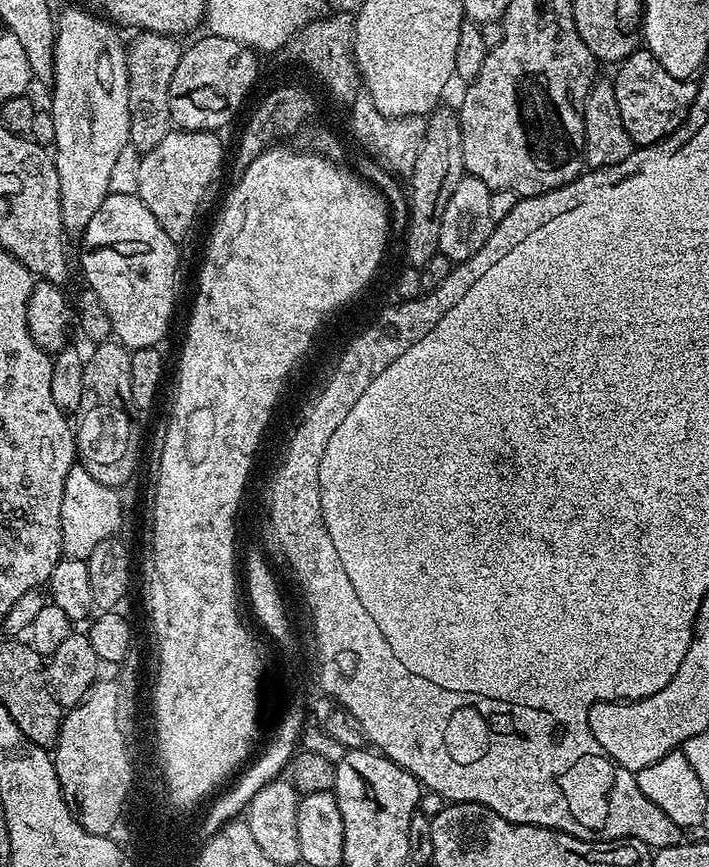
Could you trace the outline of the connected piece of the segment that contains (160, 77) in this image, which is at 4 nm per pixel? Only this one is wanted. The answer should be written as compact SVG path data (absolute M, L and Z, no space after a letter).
M141 31L128 50L128 109L130 110L129 143L142 154L154 150L166 134L174 131L170 114L170 82L178 70L182 44L175 36L162 32Z

